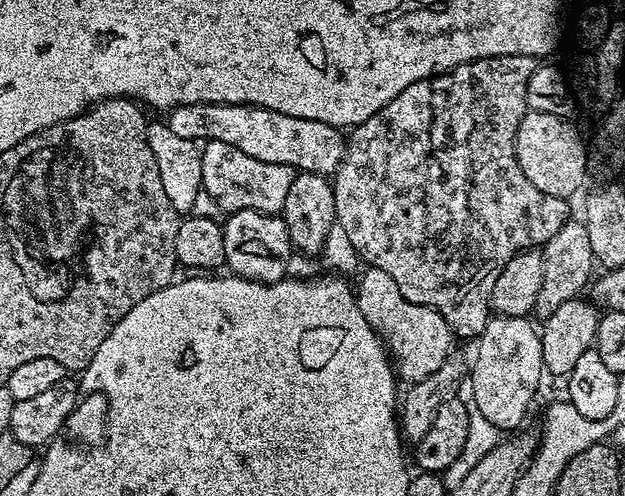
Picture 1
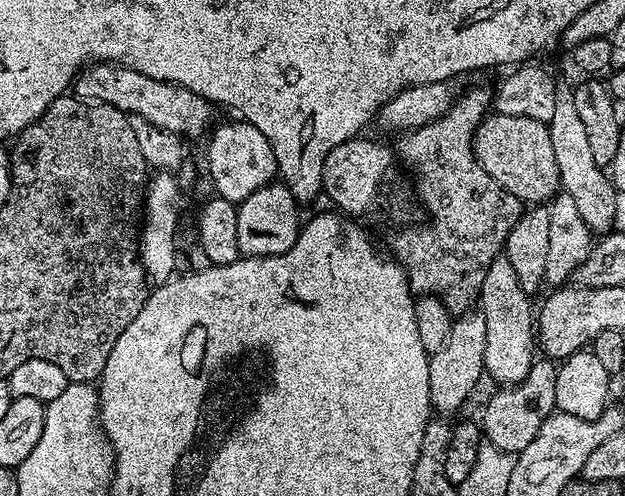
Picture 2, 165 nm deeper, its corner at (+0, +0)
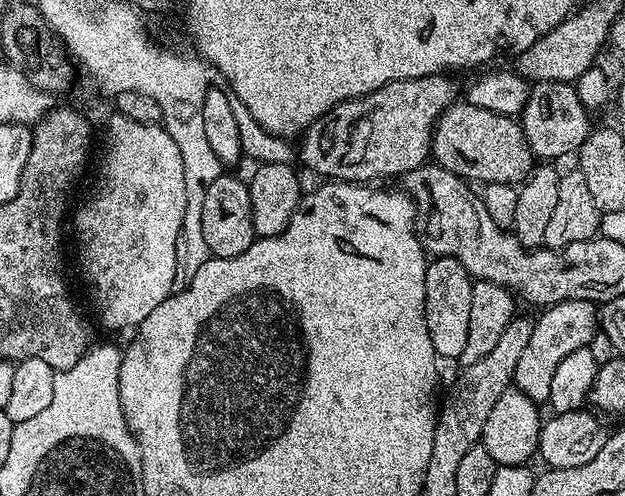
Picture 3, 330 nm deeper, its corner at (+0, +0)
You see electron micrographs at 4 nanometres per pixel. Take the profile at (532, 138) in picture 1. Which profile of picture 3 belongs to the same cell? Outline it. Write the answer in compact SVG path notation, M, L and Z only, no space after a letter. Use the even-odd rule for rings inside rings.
M457 102L441 114L432 132L431 159L441 168L450 170L450 174L460 176L469 182L477 182L481 185L502 182L503 184L519 185L532 175L534 157L526 138L524 129L513 117L494 114L490 110L482 110L482 106L474 106L467 102Z

